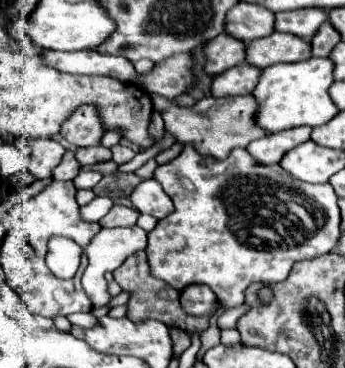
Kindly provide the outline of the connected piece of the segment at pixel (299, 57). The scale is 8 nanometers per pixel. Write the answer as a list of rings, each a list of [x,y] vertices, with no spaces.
[[[274,31],[268,37],[250,41],[246,45],[246,63],[254,67],[268,67],[274,63],[296,63],[310,59],[310,43],[298,39],[296,35],[286,35]]]

